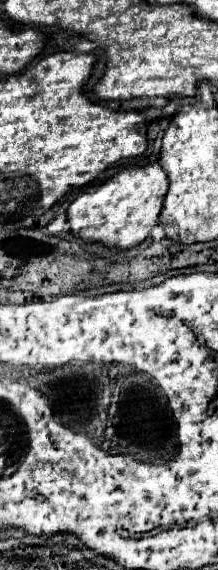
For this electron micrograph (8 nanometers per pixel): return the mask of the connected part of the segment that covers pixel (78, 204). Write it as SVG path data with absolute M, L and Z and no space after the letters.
M151 162L145 166L125 168L111 180L101 184L95 192L83 192L67 208L67 220L71 232L87 242L103 242L107 246L131 248L143 242L151 228L159 222L159 212L163 198L169 188L169 178L161 162Z

